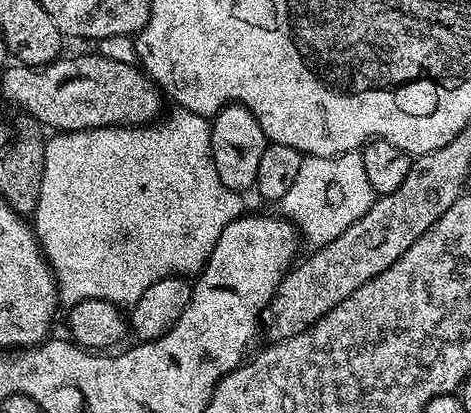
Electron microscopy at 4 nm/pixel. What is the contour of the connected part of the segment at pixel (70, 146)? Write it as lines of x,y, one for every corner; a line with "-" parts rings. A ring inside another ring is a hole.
178,107
175,113
167,119
166,125
151,123
149,125
136,125
133,127
119,127
113,125
107,129
85,129
75,133
59,132
46,141
46,154
44,155
44,175
40,183
40,199
38,206
32,214
34,232
38,234
38,244
51,269
54,271
54,280
58,283
58,296
67,306
79,305
88,299
110,301
119,307
129,307
156,283
165,277
185,277
197,275
202,272
206,260
212,255
212,247
216,247
216,239
220,239
220,231
228,227
237,217
243,216
243,194
236,189
224,187
220,183
220,175
216,172
216,163
212,159
210,146
211,122
205,117
196,115
192,111

